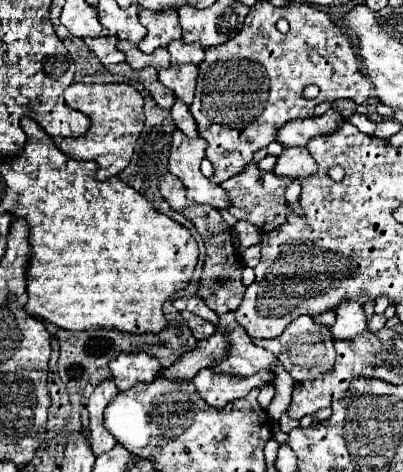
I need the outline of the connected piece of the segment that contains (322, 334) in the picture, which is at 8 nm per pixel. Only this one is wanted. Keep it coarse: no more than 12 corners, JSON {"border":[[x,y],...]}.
{"border":[[311,316],[293,320],[265,348],[295,382],[331,370],[329,328]]}

